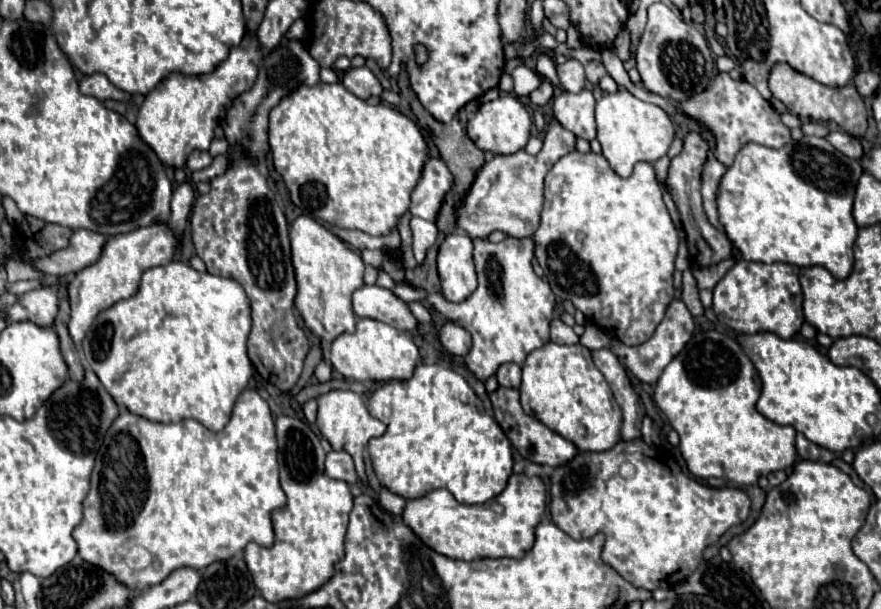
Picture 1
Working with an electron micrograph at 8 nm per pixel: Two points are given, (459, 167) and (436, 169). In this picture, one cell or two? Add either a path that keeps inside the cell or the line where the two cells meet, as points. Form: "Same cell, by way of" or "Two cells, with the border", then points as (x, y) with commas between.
Two cells, with the border (435, 223), (445, 196), (454, 186), (453, 175), (450, 173), (446, 162), (441, 158)

